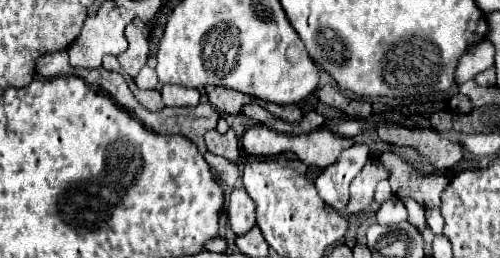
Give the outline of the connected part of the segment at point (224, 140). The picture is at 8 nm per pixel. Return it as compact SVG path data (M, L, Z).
M210 129L204 137L206 137L206 147L210 153L226 157L228 161L236 161L240 157L240 143L234 129L228 129L228 133L224 135L220 135L216 129Z

